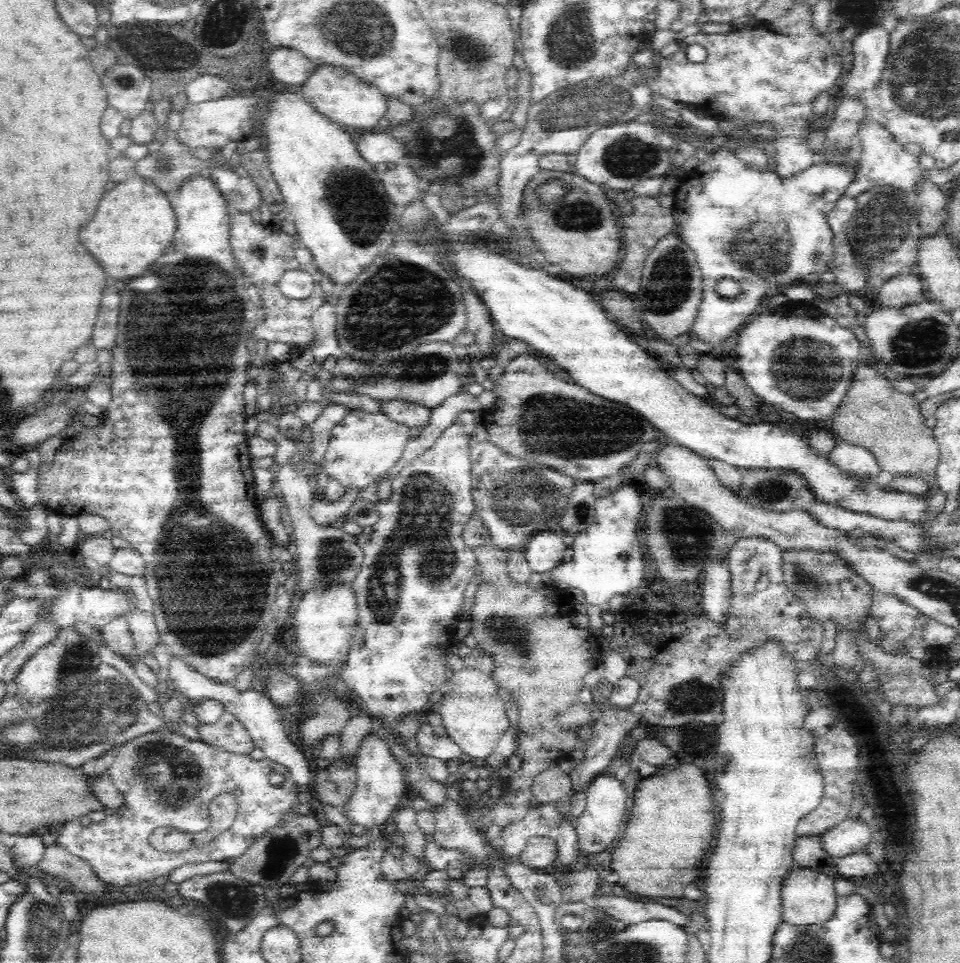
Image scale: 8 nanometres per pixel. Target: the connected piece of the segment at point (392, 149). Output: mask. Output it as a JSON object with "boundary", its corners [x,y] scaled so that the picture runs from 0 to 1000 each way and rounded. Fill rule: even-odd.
{"boundary":[[[377,139],[371,156],[385,170],[406,170],[417,168],[421,164],[423,153],[413,143],[404,139]]]}

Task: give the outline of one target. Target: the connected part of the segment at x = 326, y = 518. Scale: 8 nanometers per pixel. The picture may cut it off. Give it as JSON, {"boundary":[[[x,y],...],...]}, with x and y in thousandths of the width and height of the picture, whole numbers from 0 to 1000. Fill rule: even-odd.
{"boundary":[[[364,509],[350,520],[340,520],[335,516],[328,516],[323,525],[323,535],[327,542],[333,545],[346,545],[355,543],[360,539],[363,529],[374,516],[373,509]]]}

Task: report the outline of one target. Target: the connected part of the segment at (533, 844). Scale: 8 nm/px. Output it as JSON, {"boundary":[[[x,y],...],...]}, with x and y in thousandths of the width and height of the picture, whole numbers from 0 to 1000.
{"boundary":[[[556,868],[551,870],[550,876],[541,887],[541,895],[555,902],[570,903],[578,898],[580,893],[580,879],[578,871],[571,868]]]}

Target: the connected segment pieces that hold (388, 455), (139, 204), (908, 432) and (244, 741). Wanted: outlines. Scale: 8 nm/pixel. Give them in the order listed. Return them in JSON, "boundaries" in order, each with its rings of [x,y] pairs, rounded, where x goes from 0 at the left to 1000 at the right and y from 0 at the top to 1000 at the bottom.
{"boundaries":[[[[366,426],[358,436],[346,444],[344,457],[336,474],[336,485],[346,498],[358,507],[379,507],[393,499],[417,476],[427,457],[425,443],[406,436],[400,429]]],[[[142,181],[108,201],[98,228],[83,239],[83,249],[108,276],[110,287],[133,291],[153,285],[158,272],[179,253],[183,237],[177,204],[155,185]]],[[[898,374],[888,390],[888,399],[877,421],[868,434],[867,444],[873,447],[873,453],[883,461],[896,462],[904,466],[910,474],[917,488],[927,490],[931,496],[950,494],[963,501],[968,509],[975,507],[975,486],[979,480],[978,461],[973,455],[971,445],[963,441],[964,434],[958,429],[958,418],[950,409],[935,407],[929,401],[929,396],[920,389],[920,382],[910,374]]],[[[236,737],[225,750],[208,751],[205,757],[210,772],[231,780],[244,784],[260,784],[266,778],[254,752]]]]}

